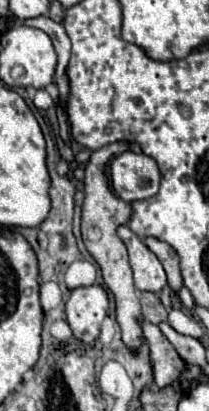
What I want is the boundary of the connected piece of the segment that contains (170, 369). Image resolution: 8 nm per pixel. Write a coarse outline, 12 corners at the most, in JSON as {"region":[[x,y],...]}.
{"region":[[143,324],[151,348],[153,378],[167,388],[183,360],[155,324]]}

